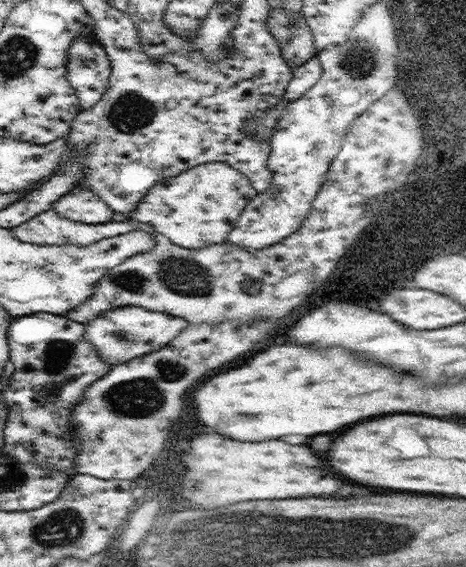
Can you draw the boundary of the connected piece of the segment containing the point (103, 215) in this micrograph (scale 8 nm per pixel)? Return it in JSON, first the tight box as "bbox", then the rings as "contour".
{"bbox":[51,186,113,224],"contour":[[[73,186],[71,192],[67,192],[63,198],[59,198],[51,210],[63,218],[69,218],[73,222],[81,224],[105,224],[111,222],[113,214],[111,208],[99,200],[95,192],[83,186]]]}

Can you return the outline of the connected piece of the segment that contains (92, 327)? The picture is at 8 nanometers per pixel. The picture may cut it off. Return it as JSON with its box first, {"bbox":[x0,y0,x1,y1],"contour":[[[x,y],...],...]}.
{"bbox":[83,306,187,368],"contour":[[[125,306],[125,308],[113,308],[109,312],[103,312],[101,316],[89,320],[83,324],[85,338],[93,344],[97,350],[97,356],[109,364],[109,368],[129,362],[137,356],[147,356],[153,350],[163,348],[175,336],[179,336],[187,326],[187,320],[181,316],[171,316],[167,312],[153,312],[147,308],[137,306]]]}

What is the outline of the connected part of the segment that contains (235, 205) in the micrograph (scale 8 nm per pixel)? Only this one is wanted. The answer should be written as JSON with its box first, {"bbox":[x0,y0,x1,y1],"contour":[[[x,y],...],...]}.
{"bbox":[131,162,257,250],"contour":[[[223,162],[193,166],[173,178],[163,178],[135,206],[131,218],[151,226],[173,244],[189,250],[199,250],[223,244],[237,224],[243,208],[257,196],[249,178]]]}

